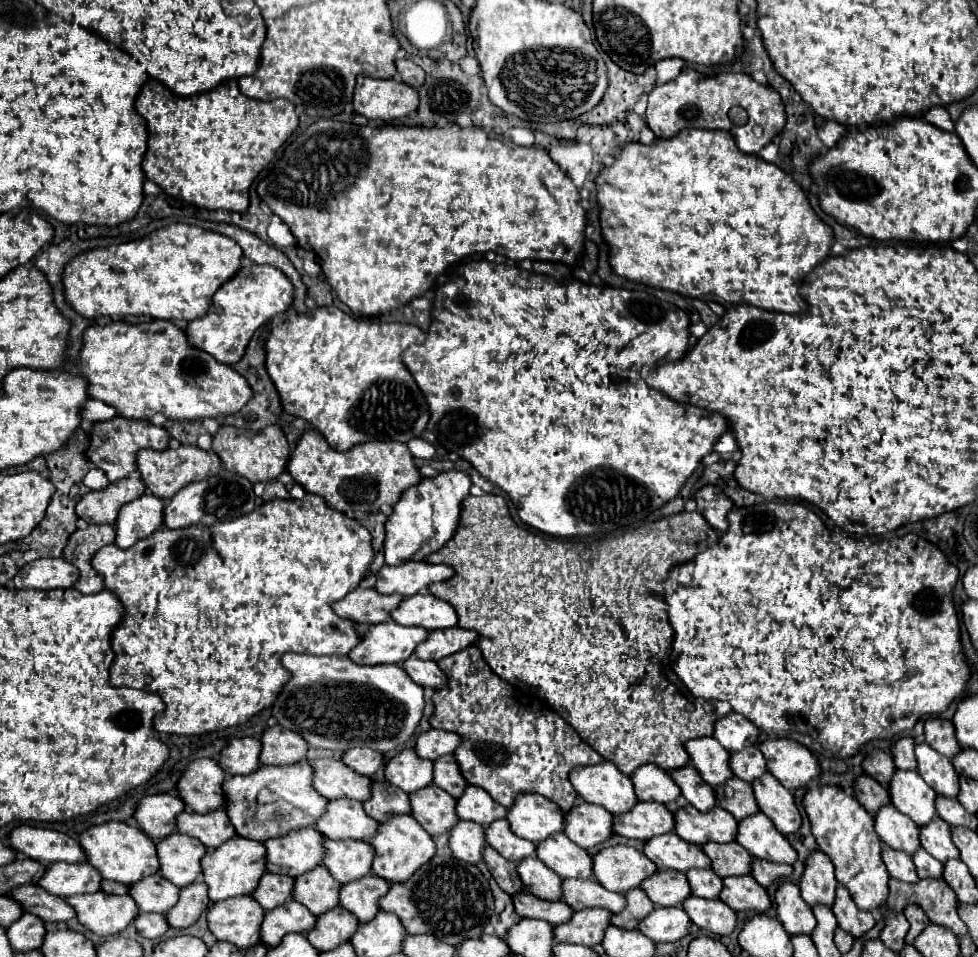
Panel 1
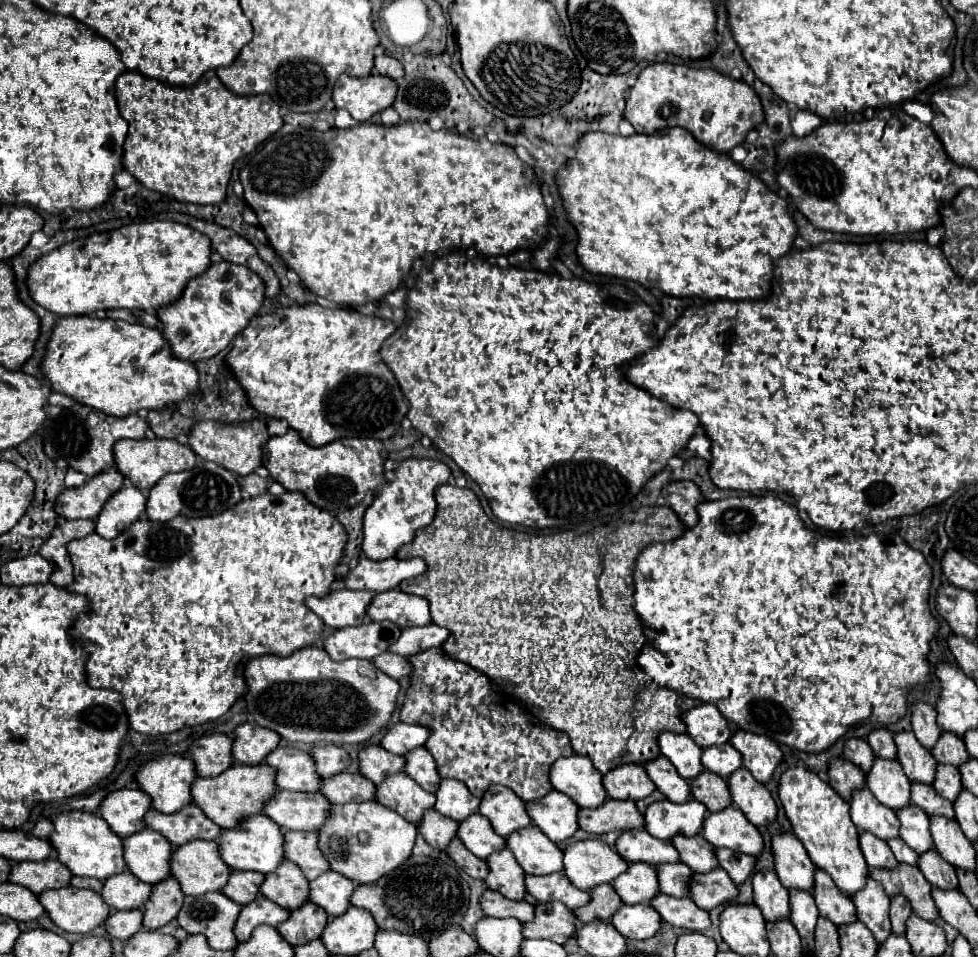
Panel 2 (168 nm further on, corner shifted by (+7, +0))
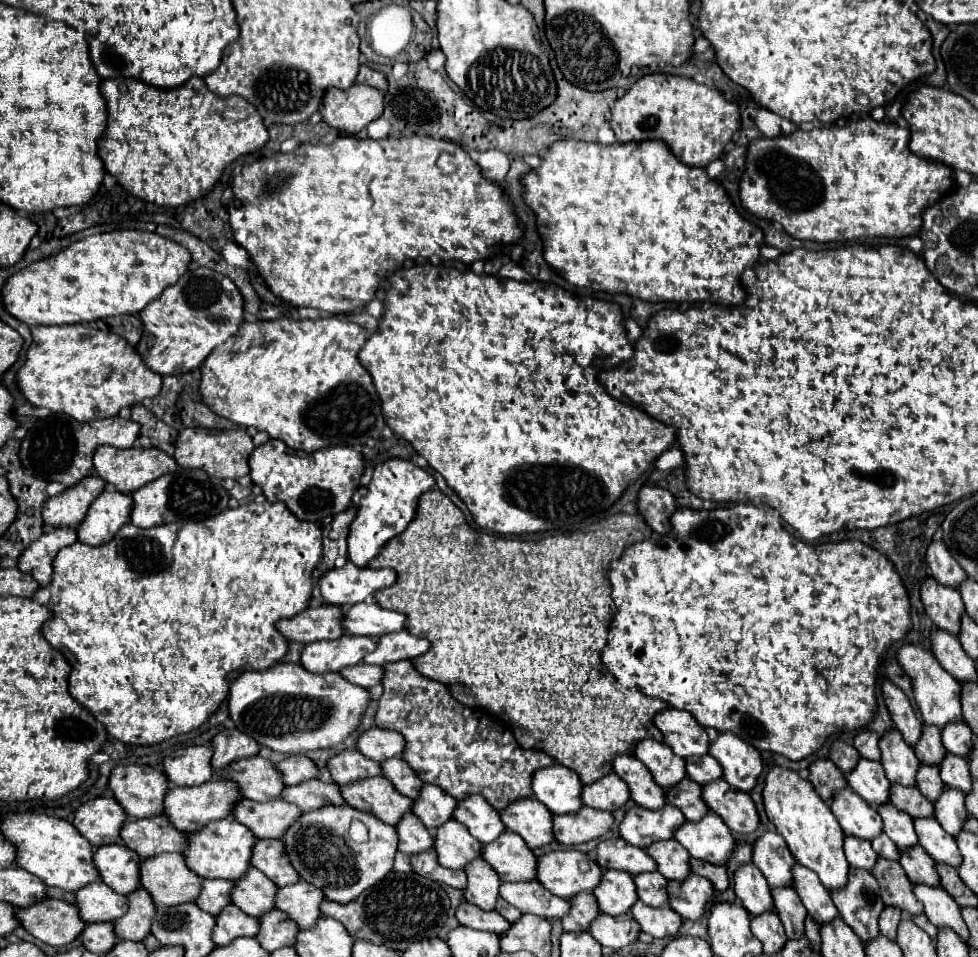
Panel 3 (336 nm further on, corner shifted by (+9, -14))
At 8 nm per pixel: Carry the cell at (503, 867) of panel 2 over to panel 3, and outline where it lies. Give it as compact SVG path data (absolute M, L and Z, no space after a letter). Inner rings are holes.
M483 858L471 862L465 872L469 878L469 884L465 888L465 900L483 910L495 910L501 886L499 874Z

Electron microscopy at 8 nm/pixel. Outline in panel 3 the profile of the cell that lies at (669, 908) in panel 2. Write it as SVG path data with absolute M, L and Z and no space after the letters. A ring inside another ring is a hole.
M637 902L631 908L633 918L643 926L643 932L651 934L653 938L675 938L679 930L683 928L683 918L671 910L669 906L663 908L651 908L643 902Z

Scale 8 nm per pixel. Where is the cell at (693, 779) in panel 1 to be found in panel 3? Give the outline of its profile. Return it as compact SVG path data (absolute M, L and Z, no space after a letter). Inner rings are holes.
M619 756L613 762L615 774L623 778L629 784L631 800L637 802L643 808L659 810L667 804L667 794L659 784L653 780L647 766L641 766L641 762L635 756Z

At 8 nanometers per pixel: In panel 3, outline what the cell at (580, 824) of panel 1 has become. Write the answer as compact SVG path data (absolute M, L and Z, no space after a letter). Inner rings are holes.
M525 798L501 812L507 830L525 838L529 848L543 848L555 842L553 812L535 798Z

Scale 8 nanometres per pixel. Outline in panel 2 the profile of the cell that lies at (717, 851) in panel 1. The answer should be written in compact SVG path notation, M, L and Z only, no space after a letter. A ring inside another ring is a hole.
M673 836L669 840L673 846L677 846L679 860L687 864L693 872L709 872L717 868L717 858L713 854L713 846L707 844L701 836Z

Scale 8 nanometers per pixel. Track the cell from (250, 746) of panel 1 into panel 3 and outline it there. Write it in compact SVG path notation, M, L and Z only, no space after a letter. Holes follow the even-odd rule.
M189 746L179 748L163 760L163 768L175 786L199 786L213 778L213 748Z

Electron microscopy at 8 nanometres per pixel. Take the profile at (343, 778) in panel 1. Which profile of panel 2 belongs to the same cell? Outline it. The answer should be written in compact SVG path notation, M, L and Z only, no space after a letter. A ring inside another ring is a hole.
M277 746L263 764L271 766L277 772L277 788L317 792L321 786L321 776L315 772L313 758L297 748Z

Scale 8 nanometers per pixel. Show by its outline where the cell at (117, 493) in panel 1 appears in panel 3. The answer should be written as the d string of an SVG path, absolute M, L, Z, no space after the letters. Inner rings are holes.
M91 474L79 482L79 486L67 488L63 494L49 498L43 506L43 520L49 526L69 526L75 528L83 522L91 502L105 490L105 482Z

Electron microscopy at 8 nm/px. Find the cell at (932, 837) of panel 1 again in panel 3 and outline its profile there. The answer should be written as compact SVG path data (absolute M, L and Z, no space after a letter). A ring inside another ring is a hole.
M893 804L879 806L879 814L883 818L883 832L901 848L907 850L909 846L917 844L915 824L909 814L903 814Z

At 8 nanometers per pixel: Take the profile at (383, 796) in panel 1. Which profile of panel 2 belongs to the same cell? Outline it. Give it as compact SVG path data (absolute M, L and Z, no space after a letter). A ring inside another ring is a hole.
M339 772L337 776L321 778L321 794L331 804L375 800L375 788L371 780L367 780L361 774L351 774L351 772Z

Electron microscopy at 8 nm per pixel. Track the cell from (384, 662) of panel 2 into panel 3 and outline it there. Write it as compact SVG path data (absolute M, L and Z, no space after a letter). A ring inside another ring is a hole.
M361 662L359 666L351 666L347 670L341 672L343 678L347 678L349 682L353 684L359 684L363 688L371 688L371 686L377 686L383 682L383 666L371 666L371 664L365 664Z

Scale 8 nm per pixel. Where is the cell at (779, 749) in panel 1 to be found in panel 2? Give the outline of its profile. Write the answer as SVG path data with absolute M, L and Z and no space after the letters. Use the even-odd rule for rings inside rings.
M739 730L729 738L729 742L743 756L743 766L763 784L773 776L773 770L783 758L779 746L767 736Z

